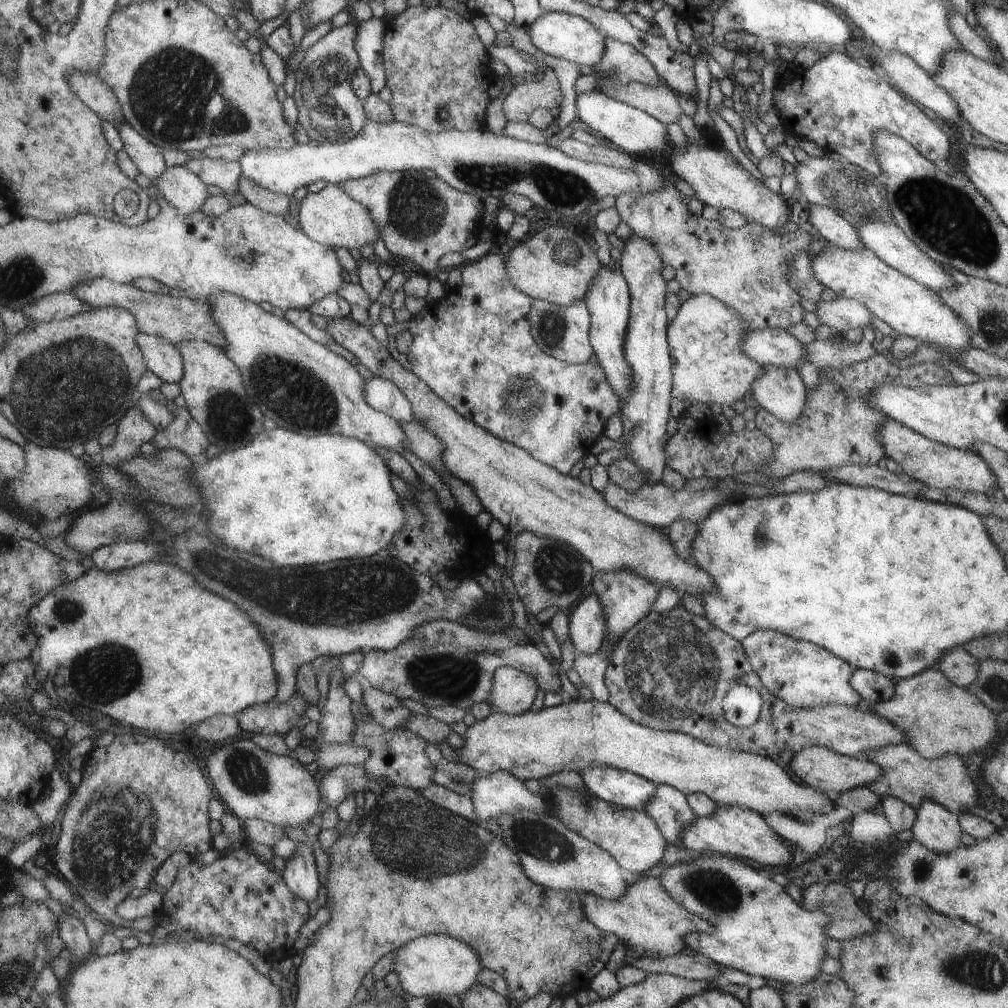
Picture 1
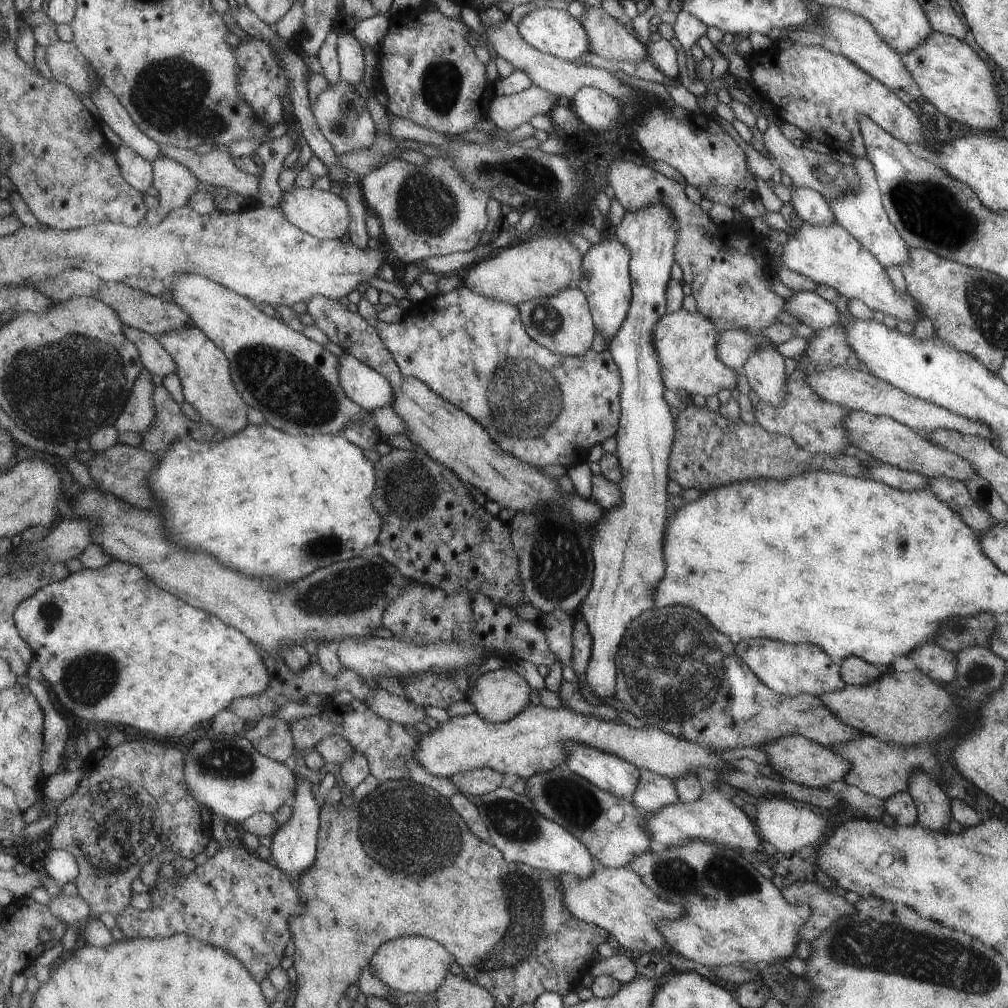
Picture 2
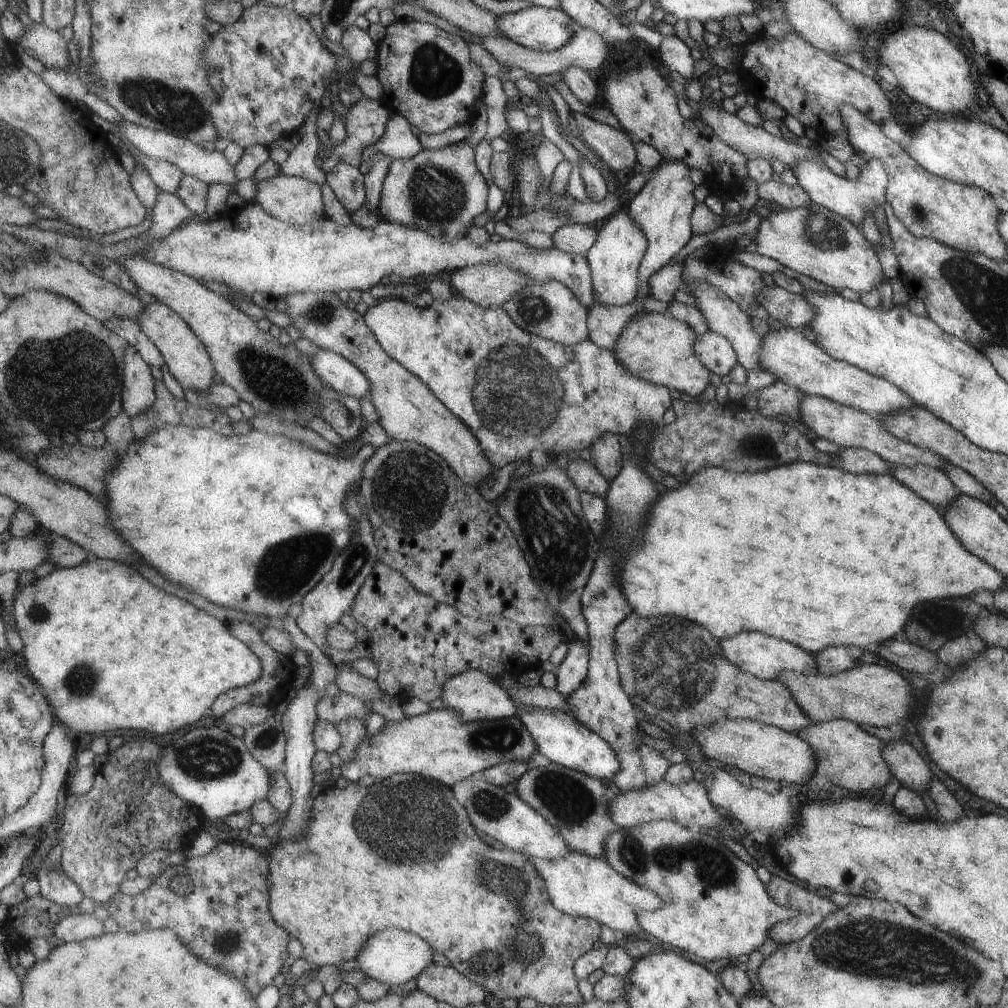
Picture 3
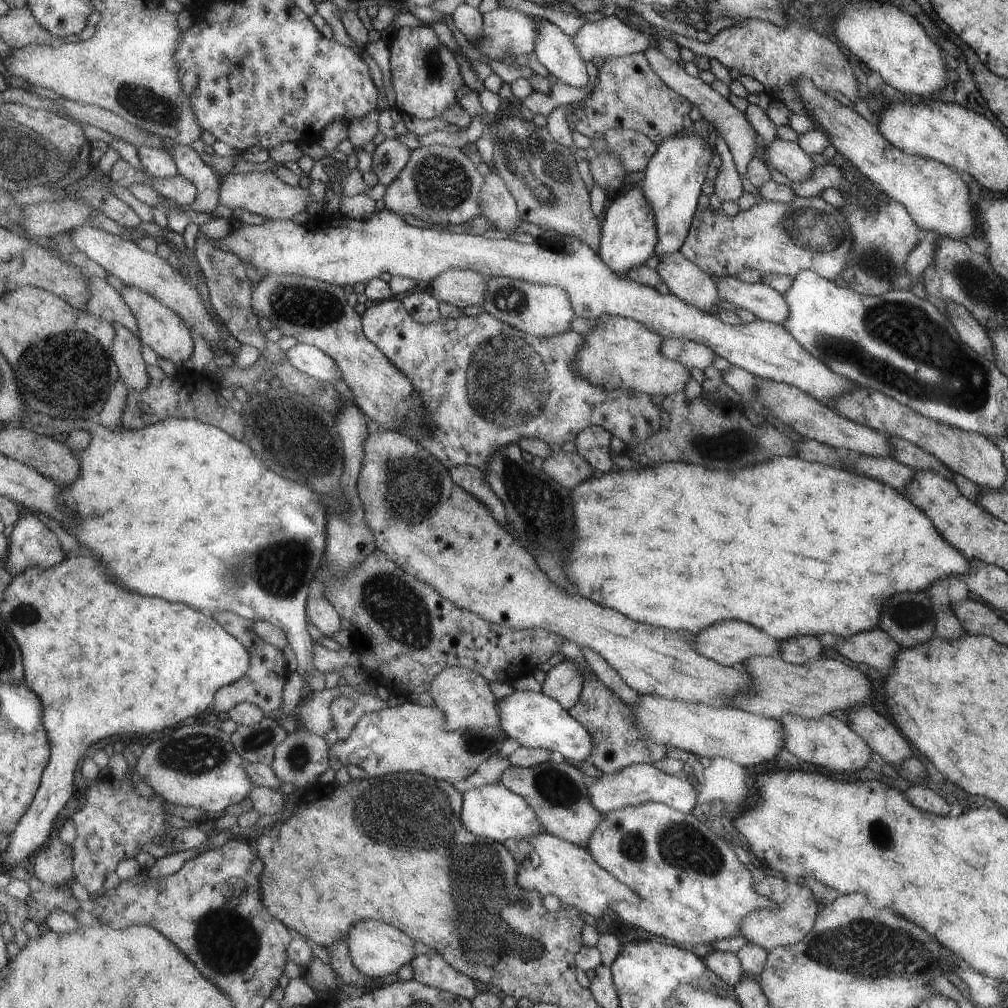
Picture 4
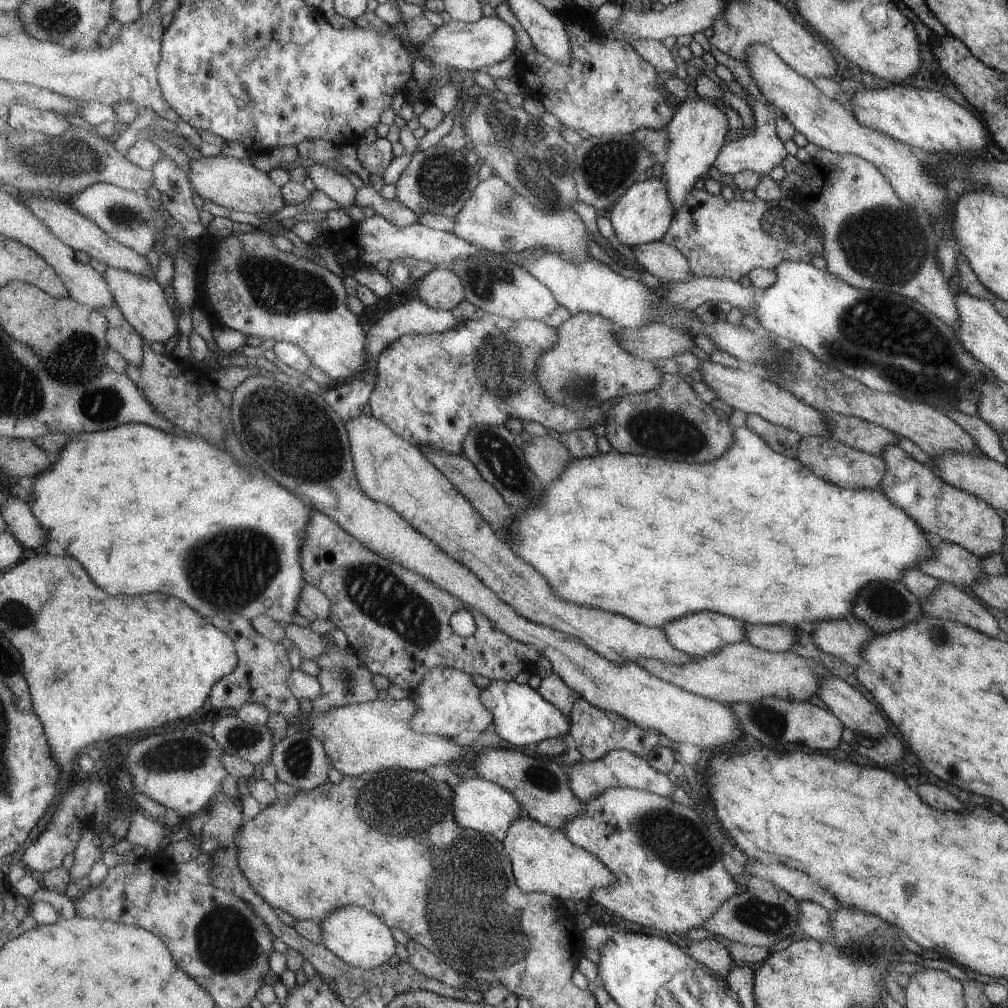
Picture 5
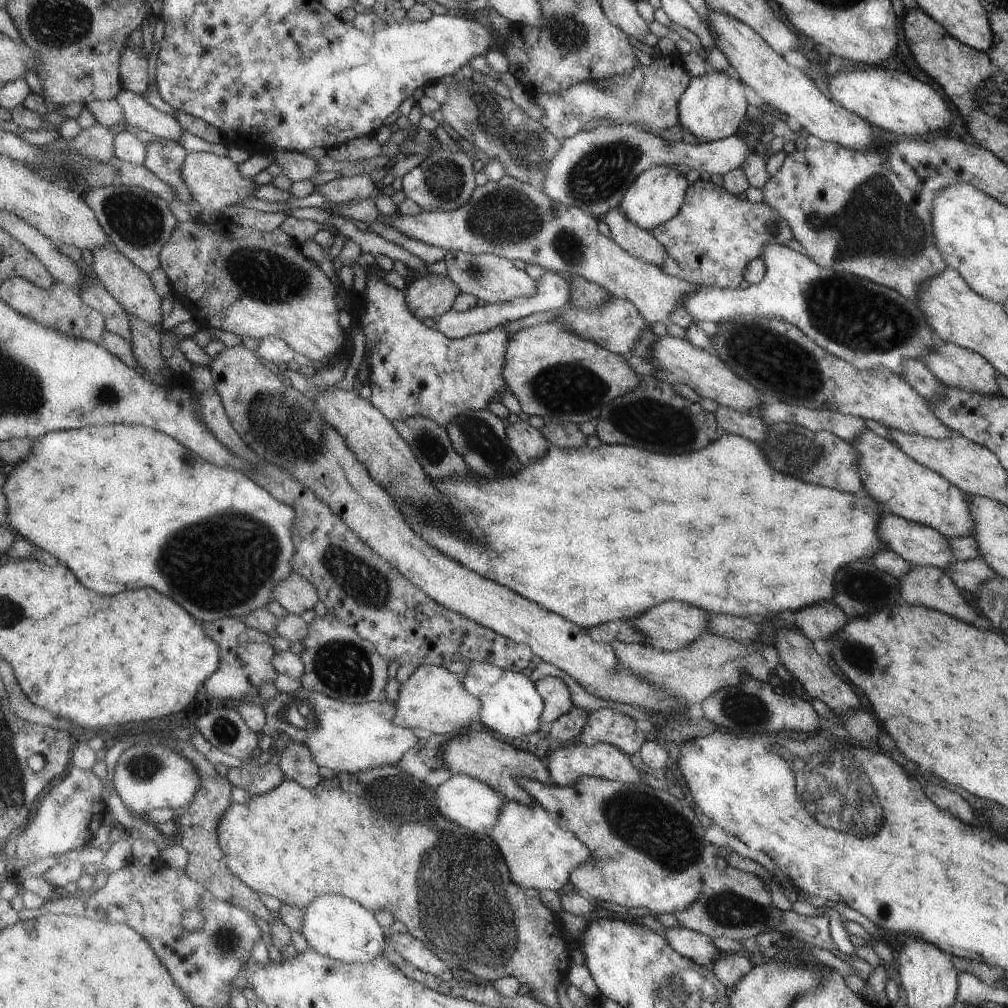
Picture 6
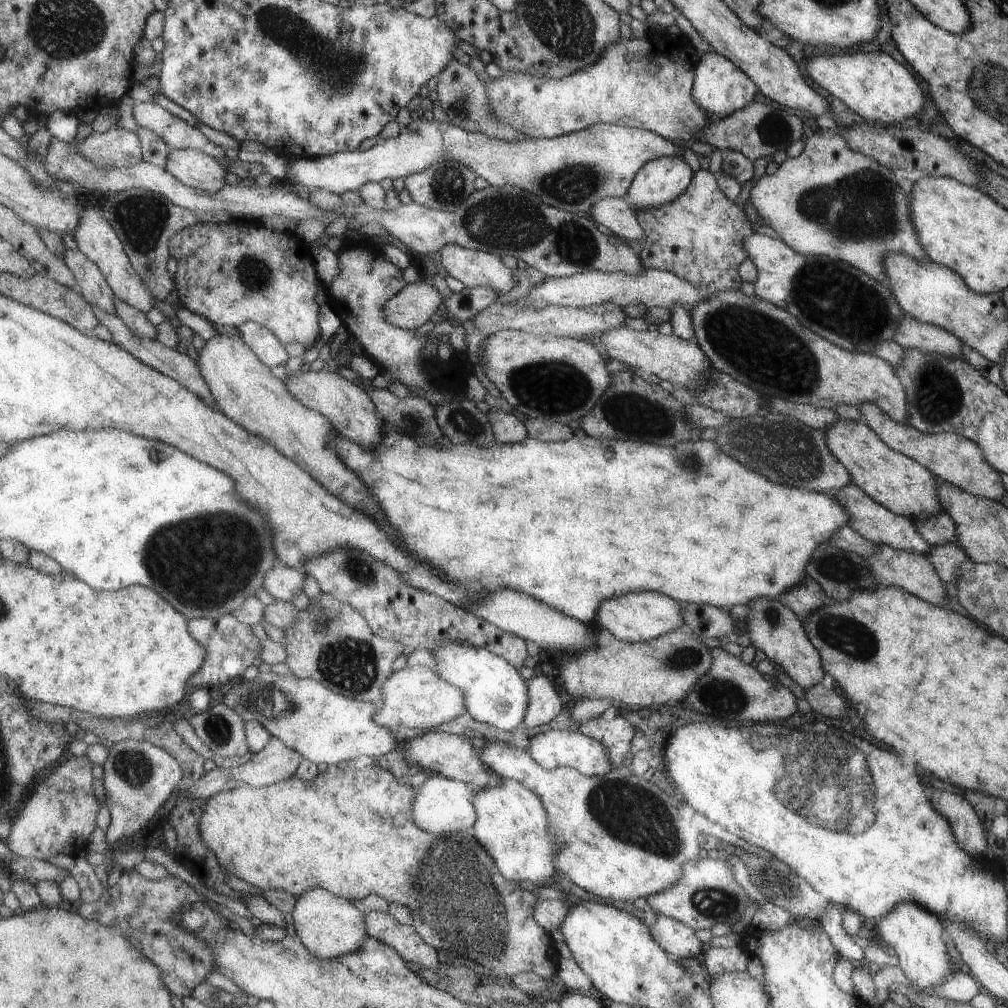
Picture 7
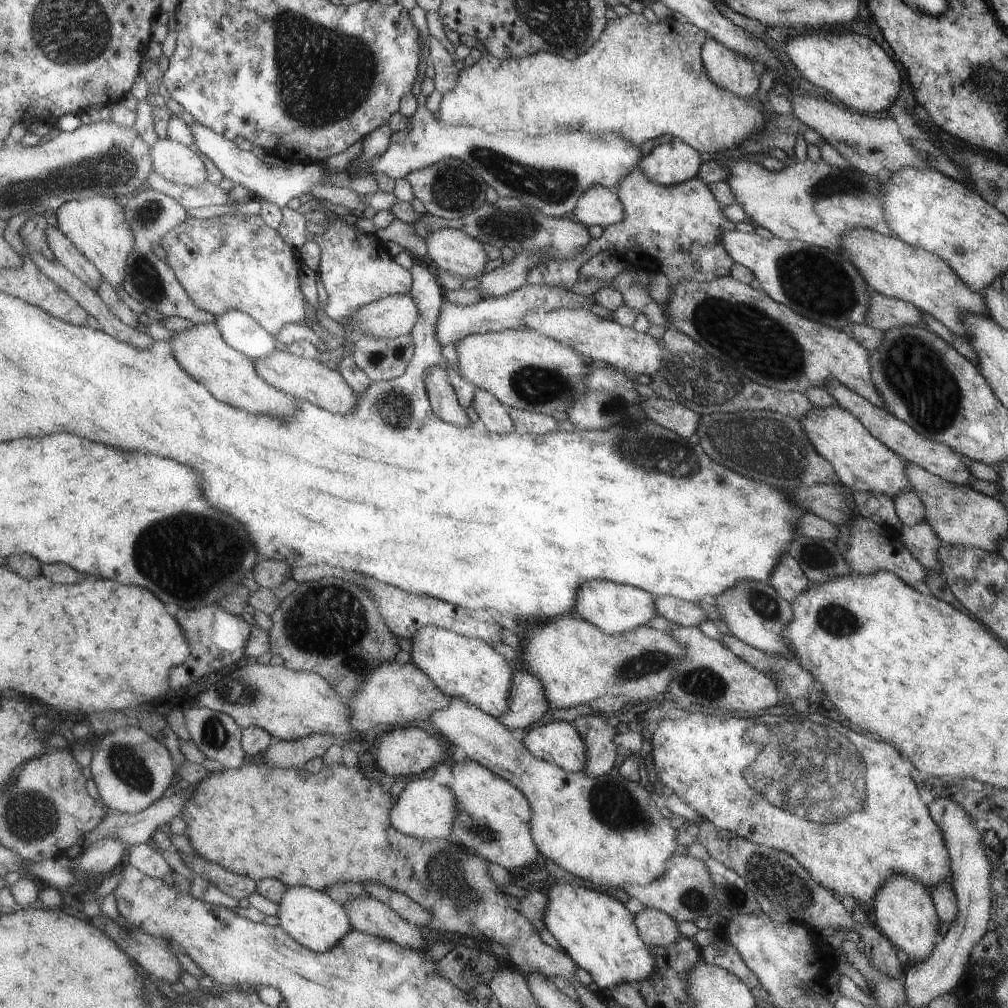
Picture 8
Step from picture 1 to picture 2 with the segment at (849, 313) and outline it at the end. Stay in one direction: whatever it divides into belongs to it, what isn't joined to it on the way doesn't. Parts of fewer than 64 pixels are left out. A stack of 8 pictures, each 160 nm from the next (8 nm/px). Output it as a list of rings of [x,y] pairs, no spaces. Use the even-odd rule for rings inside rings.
[[[794,291],[785,301],[784,310],[813,330],[839,324],[841,316],[831,301],[811,291]]]

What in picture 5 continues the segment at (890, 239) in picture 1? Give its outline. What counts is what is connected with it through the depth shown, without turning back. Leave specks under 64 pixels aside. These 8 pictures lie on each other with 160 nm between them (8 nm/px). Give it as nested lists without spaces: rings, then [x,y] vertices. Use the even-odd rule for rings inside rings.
[[[747,95],[747,100],[749,100],[748,106],[754,117],[755,129],[751,132],[752,134],[725,142],[725,146],[721,146],[721,152],[717,154],[716,160],[713,160],[713,166],[723,174],[735,175],[741,170],[749,170],[768,175],[773,168],[781,166],[783,159],[790,152],[789,144],[781,141],[776,134],[777,111],[771,105],[755,100],[751,95]]]

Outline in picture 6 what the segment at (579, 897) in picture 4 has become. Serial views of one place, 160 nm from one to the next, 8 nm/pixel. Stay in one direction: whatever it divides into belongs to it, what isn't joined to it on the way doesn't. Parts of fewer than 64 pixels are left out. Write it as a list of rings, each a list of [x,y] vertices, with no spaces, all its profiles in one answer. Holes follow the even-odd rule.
[[[508,800],[501,810],[497,824],[488,832],[499,844],[509,864],[511,879],[525,890],[543,889],[557,892],[569,882],[569,876],[575,868],[594,866],[588,848],[571,832],[563,830],[541,808],[540,803],[535,806],[525,806],[515,800]]]

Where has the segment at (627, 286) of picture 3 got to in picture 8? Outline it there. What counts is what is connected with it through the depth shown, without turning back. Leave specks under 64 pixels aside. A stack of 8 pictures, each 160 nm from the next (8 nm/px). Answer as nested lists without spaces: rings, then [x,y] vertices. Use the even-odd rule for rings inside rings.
[[[674,140],[659,144],[639,162],[641,174],[659,186],[675,186],[697,177],[700,165],[699,155],[685,142]]]

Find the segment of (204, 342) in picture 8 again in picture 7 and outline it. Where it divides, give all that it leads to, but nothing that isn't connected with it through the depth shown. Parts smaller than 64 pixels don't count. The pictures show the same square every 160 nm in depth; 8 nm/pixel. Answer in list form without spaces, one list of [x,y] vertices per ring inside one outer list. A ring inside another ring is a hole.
[[[219,334],[206,342],[196,364],[203,372],[219,408],[225,410],[229,418],[241,422],[241,426],[249,426],[253,434],[263,432],[263,438],[269,438],[277,450],[289,454],[289,458],[295,462],[301,462],[301,466],[305,466],[305,470],[309,470],[317,482],[321,482],[333,494],[341,494],[345,502],[365,506],[365,510],[381,510],[371,490],[365,486],[365,482],[361,482],[361,476],[345,466],[345,462],[335,454],[333,446],[329,446],[329,438],[337,432],[337,428],[325,416],[301,403],[287,388],[284,376],[266,366],[239,335]]]

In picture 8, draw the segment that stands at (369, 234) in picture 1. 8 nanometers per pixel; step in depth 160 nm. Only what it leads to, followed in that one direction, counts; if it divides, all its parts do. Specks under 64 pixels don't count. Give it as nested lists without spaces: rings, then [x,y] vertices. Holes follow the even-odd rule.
[[[170,137],[157,140],[150,148],[154,170],[177,185],[197,186],[207,182],[207,168],[203,158]]]

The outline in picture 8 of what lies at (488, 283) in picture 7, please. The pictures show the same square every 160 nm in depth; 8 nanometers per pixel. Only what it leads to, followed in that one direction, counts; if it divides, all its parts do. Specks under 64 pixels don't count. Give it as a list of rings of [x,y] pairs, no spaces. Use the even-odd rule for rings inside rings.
[[[443,228],[426,240],[428,256],[436,268],[452,273],[461,280],[479,279],[487,260],[483,243],[463,230]]]

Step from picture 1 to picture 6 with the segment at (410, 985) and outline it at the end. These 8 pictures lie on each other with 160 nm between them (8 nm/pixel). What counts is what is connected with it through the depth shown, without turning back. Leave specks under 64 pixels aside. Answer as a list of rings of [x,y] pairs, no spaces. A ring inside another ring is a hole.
[[[325,894],[309,904],[301,934],[318,954],[345,963],[365,963],[383,956],[388,944],[386,928],[377,922],[375,914],[363,904],[341,894]]]

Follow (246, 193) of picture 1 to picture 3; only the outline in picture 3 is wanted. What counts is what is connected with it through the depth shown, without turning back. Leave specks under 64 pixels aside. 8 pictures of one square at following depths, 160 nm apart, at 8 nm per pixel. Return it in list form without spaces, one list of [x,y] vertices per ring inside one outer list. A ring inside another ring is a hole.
[[[121,121],[119,123],[111,123],[108,127],[115,132],[123,132],[124,136],[129,139],[143,154],[154,159],[169,161],[178,167],[185,175],[189,175],[201,179],[207,184],[236,184],[236,173],[234,166],[227,162],[227,158],[223,153],[218,151],[209,152],[205,147],[195,144],[190,140],[169,134],[165,131],[156,131],[147,127],[139,126],[138,124]]]

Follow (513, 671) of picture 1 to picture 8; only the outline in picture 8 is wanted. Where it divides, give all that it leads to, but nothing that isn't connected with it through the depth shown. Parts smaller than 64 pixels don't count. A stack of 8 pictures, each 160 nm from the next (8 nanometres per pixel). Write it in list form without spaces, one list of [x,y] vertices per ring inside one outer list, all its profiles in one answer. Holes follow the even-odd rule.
[[[383,662],[365,682],[361,682],[361,694],[349,699],[351,714],[358,721],[389,726],[405,726],[413,720],[429,718],[435,710],[443,710],[451,704],[449,697],[421,668],[412,663]]]

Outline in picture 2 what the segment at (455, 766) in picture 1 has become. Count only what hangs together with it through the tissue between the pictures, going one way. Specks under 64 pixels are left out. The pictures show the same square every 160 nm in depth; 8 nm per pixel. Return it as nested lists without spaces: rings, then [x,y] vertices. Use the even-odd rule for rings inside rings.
[[[492,768],[475,769],[465,773],[457,773],[450,778],[453,784],[469,798],[471,795],[476,798],[481,795],[497,790],[503,784],[505,776]]]

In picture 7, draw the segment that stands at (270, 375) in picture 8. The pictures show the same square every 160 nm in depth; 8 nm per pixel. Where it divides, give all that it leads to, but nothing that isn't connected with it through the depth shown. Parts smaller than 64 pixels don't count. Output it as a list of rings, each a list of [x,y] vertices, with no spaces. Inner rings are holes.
[[[323,369],[318,372],[307,370],[292,375],[283,371],[280,373],[284,376],[287,388],[295,394],[295,397],[311,410],[325,416],[345,438],[355,440],[371,450],[379,446],[383,438],[381,432],[385,428],[385,421],[364,387],[347,382],[337,372],[325,372]]]

